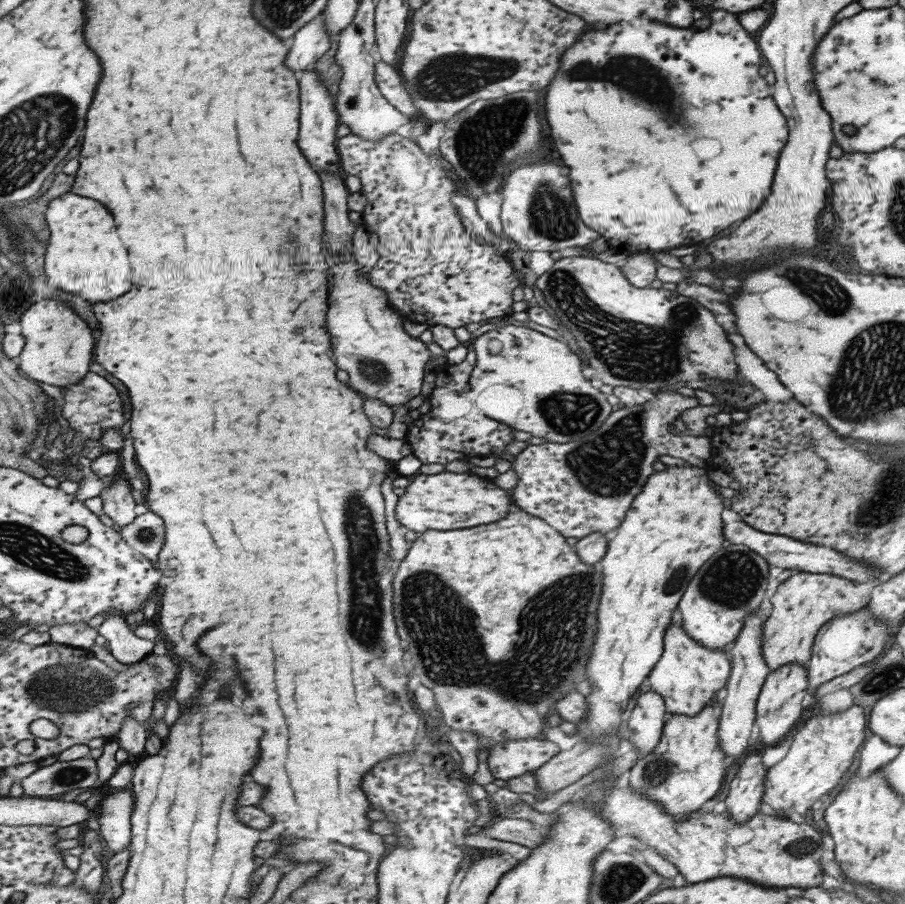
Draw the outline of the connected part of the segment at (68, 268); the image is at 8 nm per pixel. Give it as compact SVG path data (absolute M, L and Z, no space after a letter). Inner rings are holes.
M67 192L54 198L45 213L50 226L47 274L51 284L65 292L79 294L93 304L119 298L133 288L129 252L123 246L115 218L105 204Z

